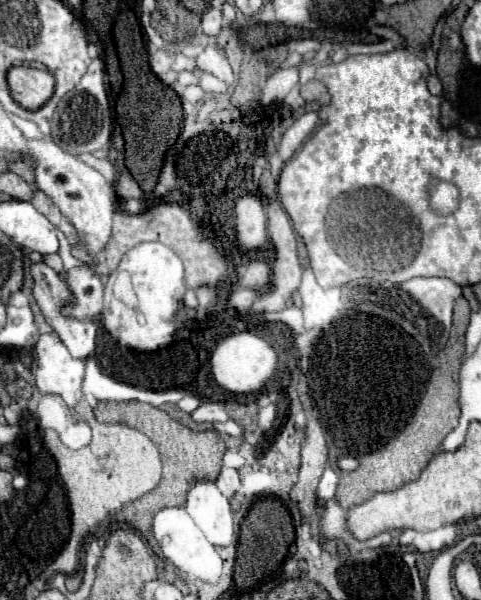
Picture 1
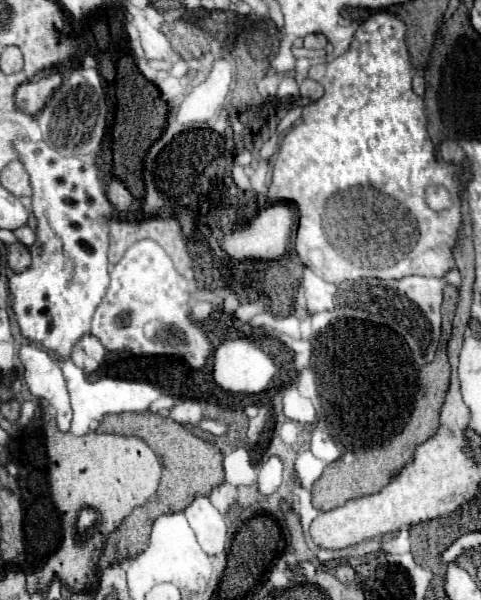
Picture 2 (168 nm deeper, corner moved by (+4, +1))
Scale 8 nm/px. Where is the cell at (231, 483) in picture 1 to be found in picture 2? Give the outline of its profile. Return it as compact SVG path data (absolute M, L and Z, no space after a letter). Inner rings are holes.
M223 481L221 485L217 485L217 487L211 491L209 499L211 499L211 503L213 503L221 513L225 513L225 511L237 501L237 487L233 487L231 483Z

